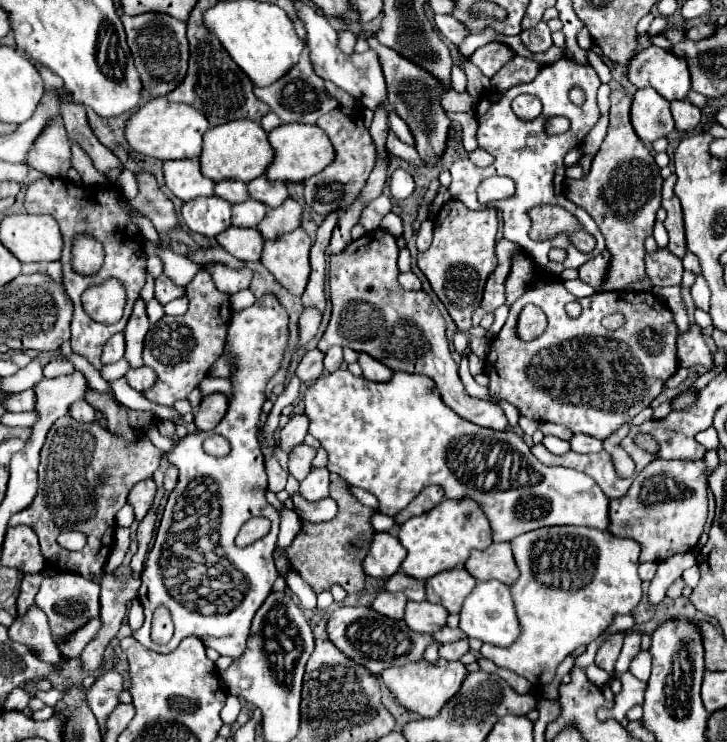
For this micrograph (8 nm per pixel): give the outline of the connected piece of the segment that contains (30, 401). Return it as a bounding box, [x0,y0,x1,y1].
[3,389,35,413]

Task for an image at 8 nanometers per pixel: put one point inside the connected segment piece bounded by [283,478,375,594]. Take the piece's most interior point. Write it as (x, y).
(326, 553)

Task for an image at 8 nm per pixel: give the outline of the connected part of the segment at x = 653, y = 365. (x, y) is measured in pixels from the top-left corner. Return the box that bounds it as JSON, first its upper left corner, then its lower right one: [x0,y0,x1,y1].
[485,278,677,440]

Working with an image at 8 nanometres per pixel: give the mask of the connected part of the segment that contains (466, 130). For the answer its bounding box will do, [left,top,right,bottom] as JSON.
[446,112,478,153]

